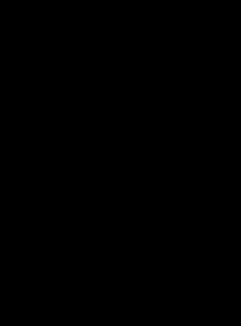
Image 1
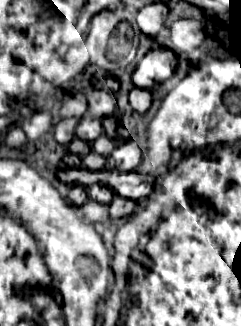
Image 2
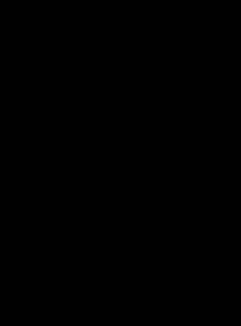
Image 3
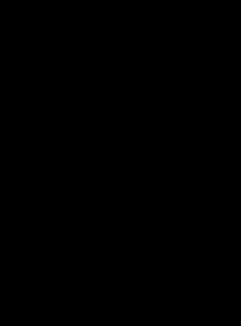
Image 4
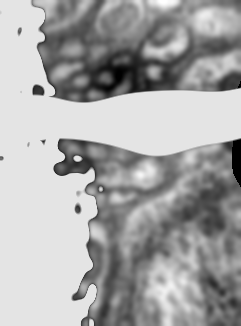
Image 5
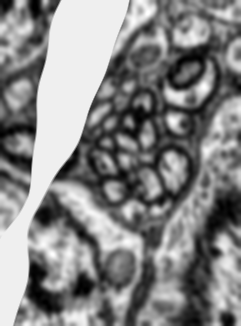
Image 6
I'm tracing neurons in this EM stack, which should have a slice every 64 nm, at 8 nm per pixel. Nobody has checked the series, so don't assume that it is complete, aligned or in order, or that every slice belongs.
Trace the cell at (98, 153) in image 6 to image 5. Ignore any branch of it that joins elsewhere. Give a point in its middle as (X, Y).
(70, 149)

